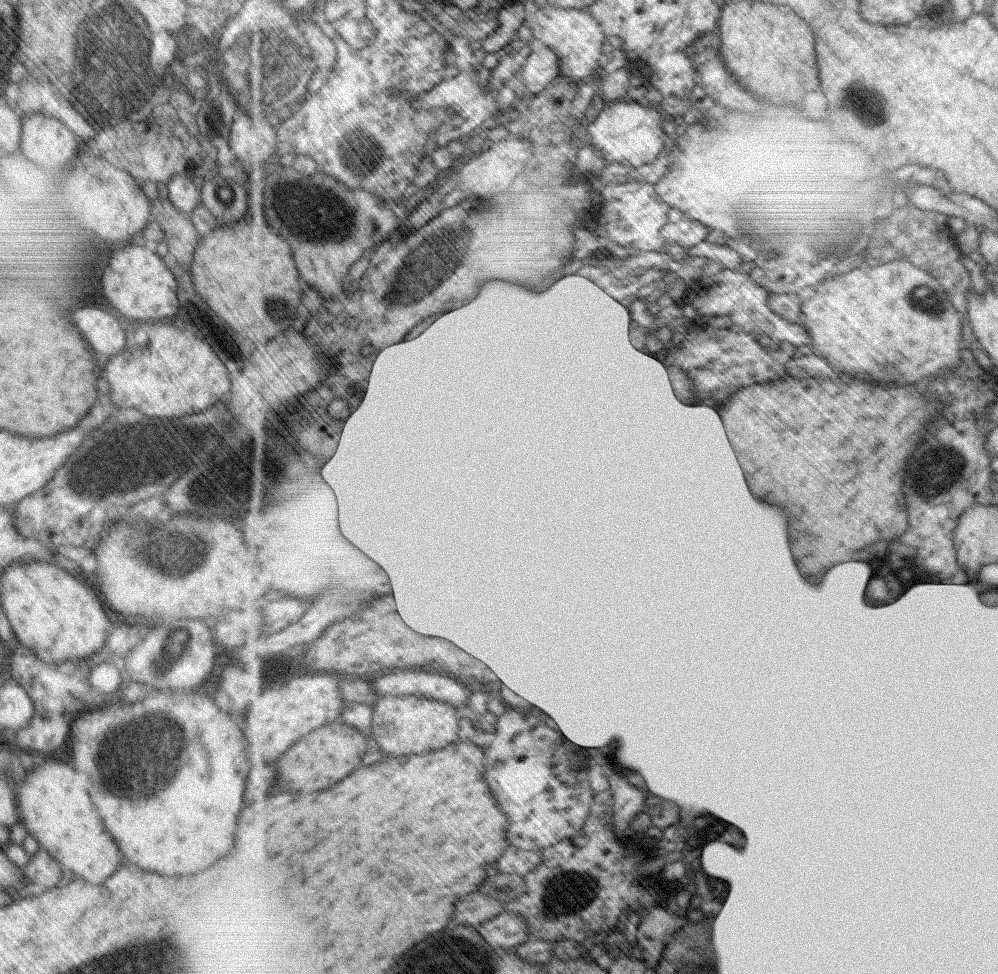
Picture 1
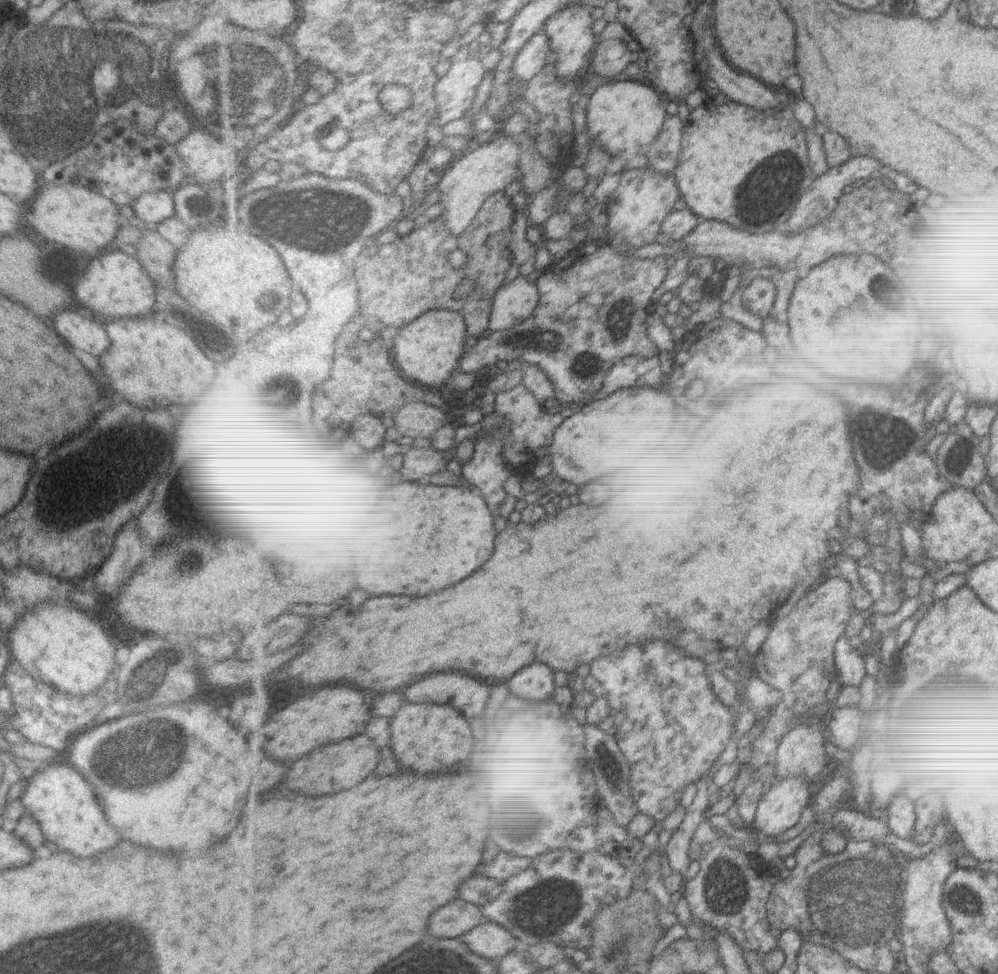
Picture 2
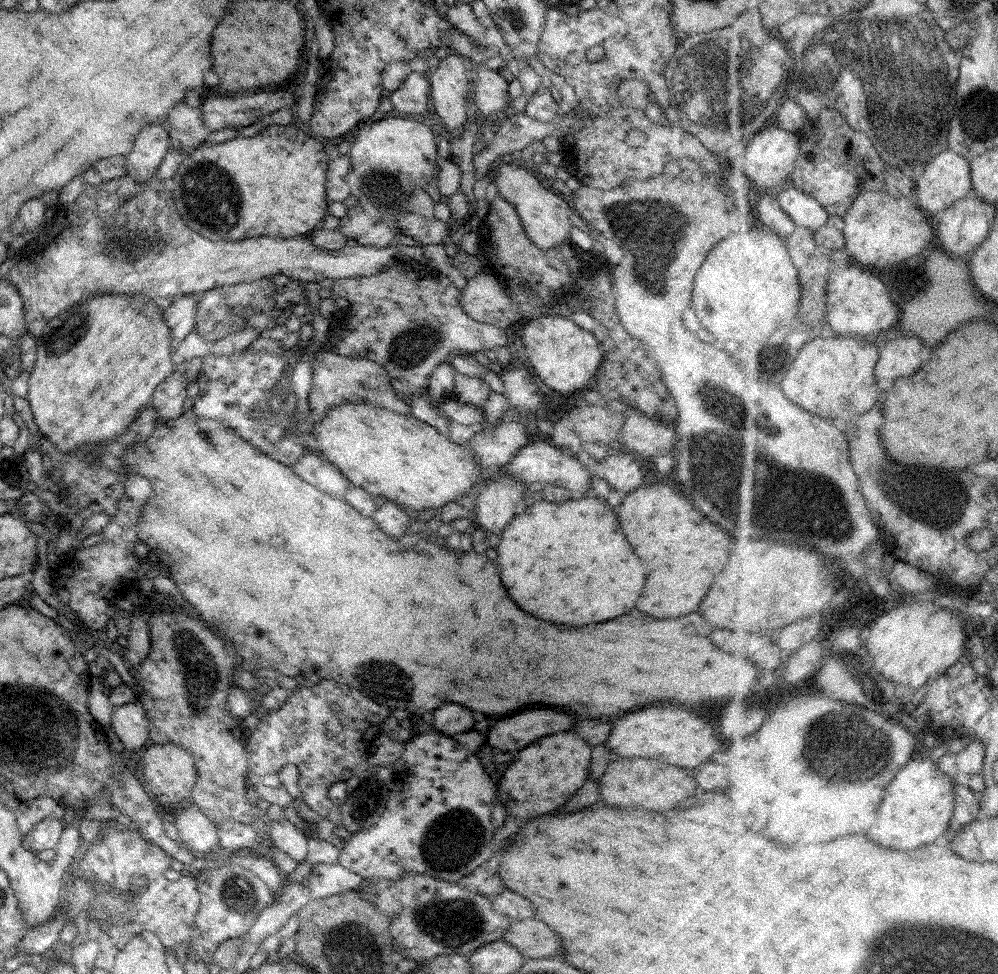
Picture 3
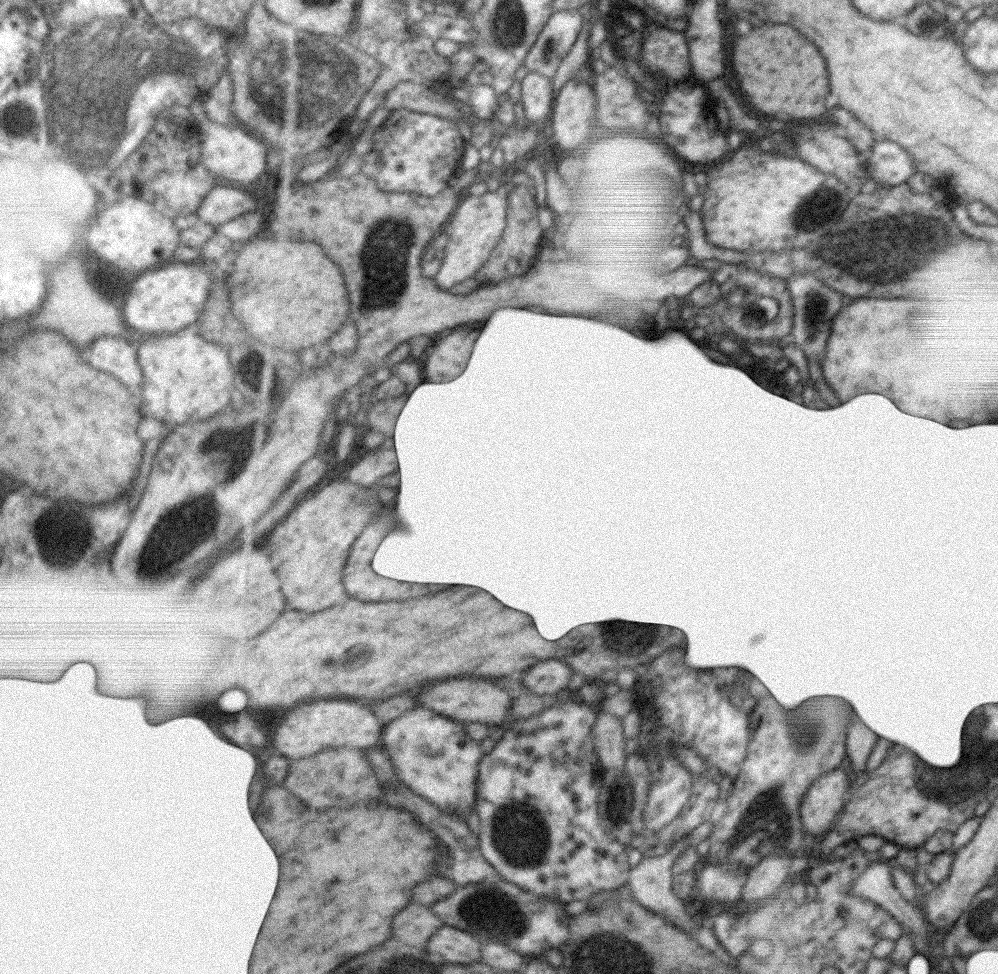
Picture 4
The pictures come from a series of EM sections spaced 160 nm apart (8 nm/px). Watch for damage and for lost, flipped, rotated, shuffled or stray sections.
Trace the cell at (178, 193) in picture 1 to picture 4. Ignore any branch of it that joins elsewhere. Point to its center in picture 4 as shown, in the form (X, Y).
(226, 204)

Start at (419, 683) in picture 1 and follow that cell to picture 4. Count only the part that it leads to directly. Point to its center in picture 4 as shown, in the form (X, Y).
(469, 701)

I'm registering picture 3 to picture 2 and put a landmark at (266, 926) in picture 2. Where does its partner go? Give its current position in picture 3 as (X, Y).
(719, 928)

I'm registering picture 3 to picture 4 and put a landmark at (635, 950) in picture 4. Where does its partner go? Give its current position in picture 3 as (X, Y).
(329, 928)

